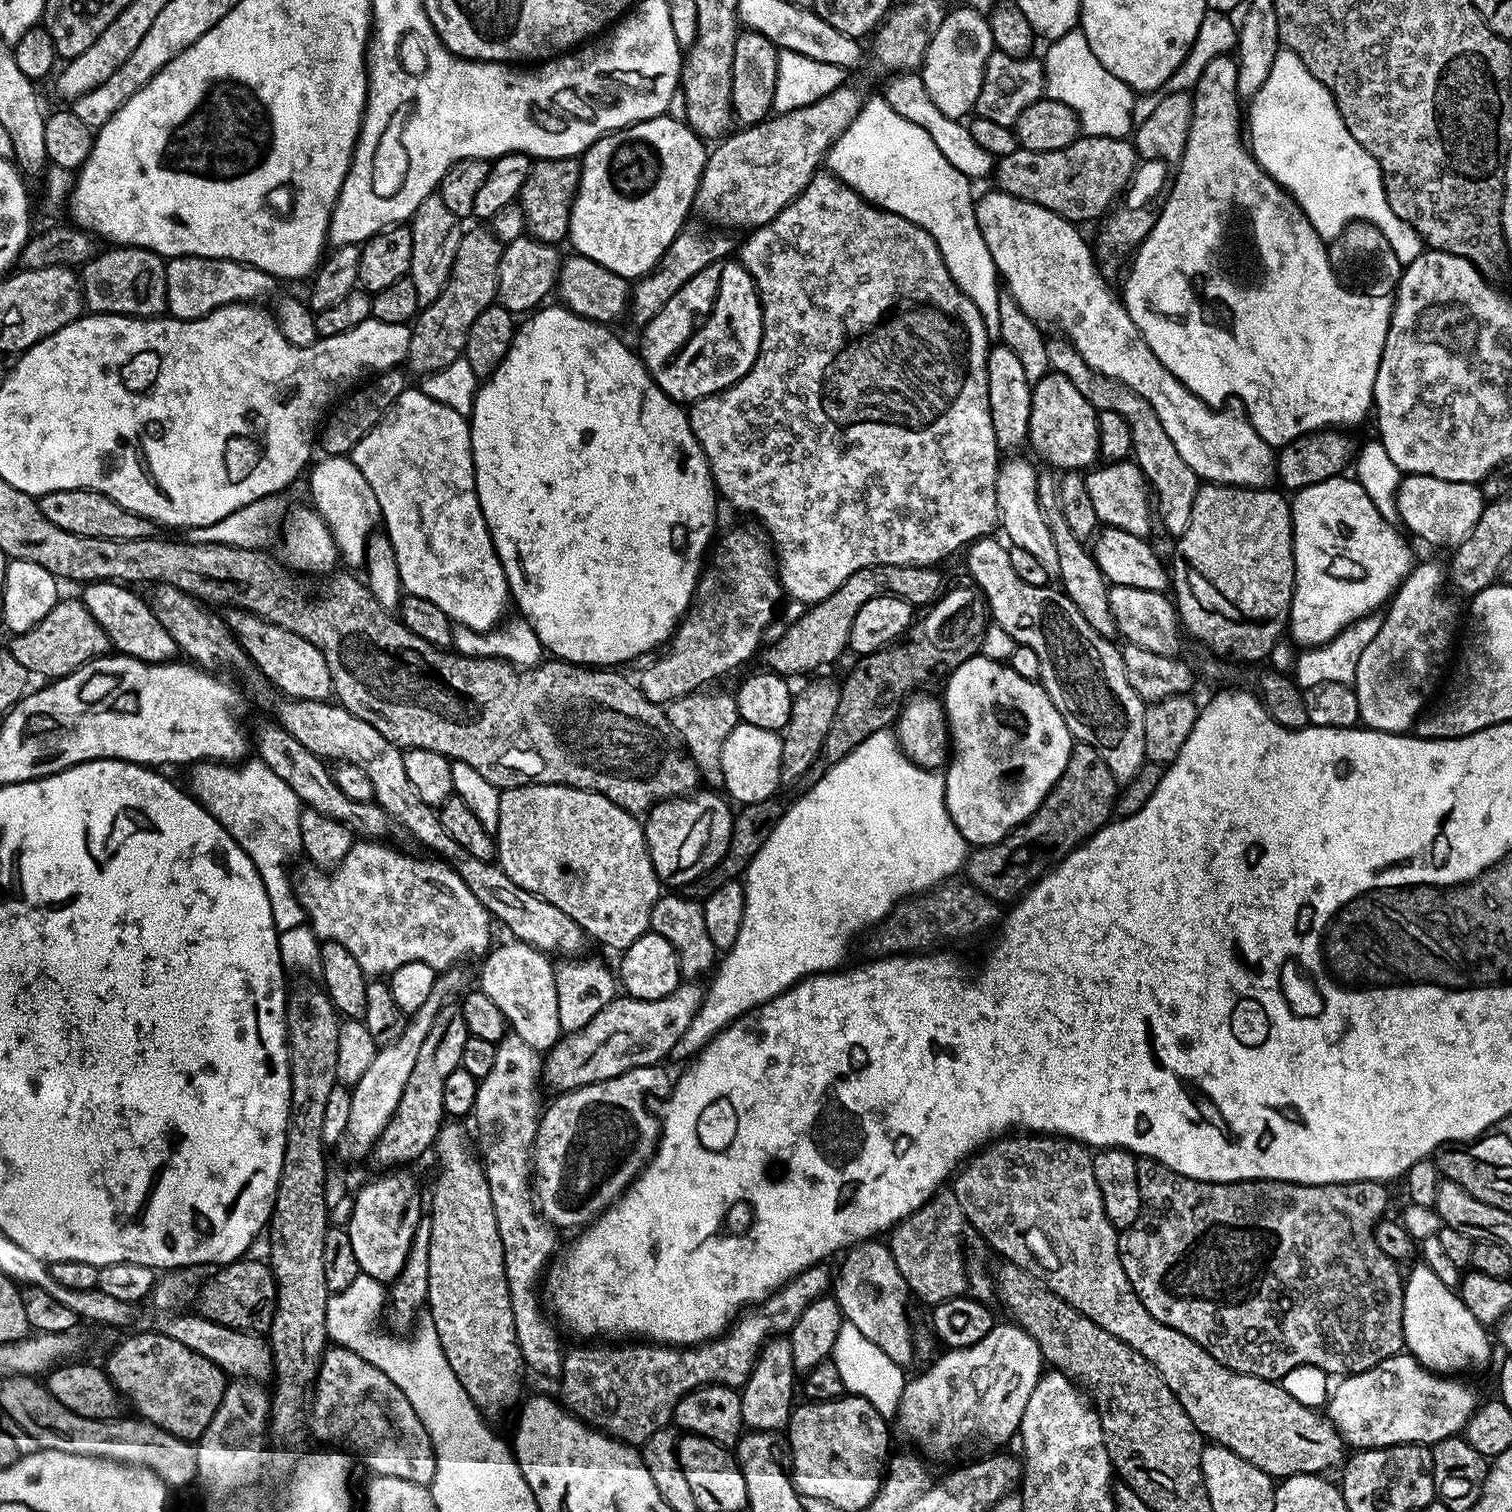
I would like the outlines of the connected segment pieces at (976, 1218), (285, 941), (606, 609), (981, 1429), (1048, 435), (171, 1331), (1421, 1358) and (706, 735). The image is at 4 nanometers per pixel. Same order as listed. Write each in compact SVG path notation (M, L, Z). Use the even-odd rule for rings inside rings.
M1005 1134L993 1139L991 1143L979 1149L979 1151L961 1163L958 1171L955 1173L954 1179L951 1181L950 1191L958 1198L958 1206L962 1206L962 1214L966 1214L968 1221L980 1231L980 1237L988 1243L989 1249L993 1253L1001 1252L1004 1255L1003 1259L1007 1263L1017 1264L1019 1268L1026 1270L1035 1280L1045 1284L1054 1294L1058 1294L1058 1298L1065 1300L1074 1310L1085 1315L1086 1318L1092 1319L1103 1330L1109 1331L1115 1338L1121 1339L1126 1345L1133 1347L1134 1350L1148 1359L1157 1368L1157 1372L1165 1380L1166 1386L1177 1396L1178 1402L1182 1404L1182 1409L1186 1410L1186 1414L1190 1416L1190 1421L1201 1432L1205 1441L1220 1444L1224 1448L1234 1450L1234 1454L1238 1454L1238 1458L1246 1458L1246 1462L1258 1466L1267 1476L1273 1478L1296 1476L1298 1474L1310 1474L1314 1476L1327 1473L1327 1468L1332 1468L1335 1464L1337 1466L1343 1465L1346 1460L1345 1442L1340 1436L1340 1431L1332 1425L1332 1421L1328 1419L1323 1411L1302 1406L1302 1402L1290 1398L1290 1394L1286 1394L1284 1387L1277 1381L1263 1380L1257 1376L1230 1370L1222 1362L1214 1359L1201 1344L1194 1342L1194 1338L1190 1338L1186 1334L1182 1334L1178 1330L1174 1330L1170 1326L1158 1322L1158 1318L1154 1318L1148 1313L1146 1306L1142 1306L1138 1294L1132 1289L1130 1282L1126 1278L1126 1270L1122 1270L1118 1229L1112 1225L1110 1218L1106 1218L1106 1208L1102 1206L1102 1190L1098 1190L1098 1181L1094 1179L1093 1155L1093 1149L1089 1145L1082 1144L1079 1140L1067 1139L1063 1136Z
M248 758L242 766L233 766L228 762L197 762L191 765L192 788L197 800L208 809L208 813L217 820L226 831L242 846L244 853L254 862L258 874L262 878L262 886L266 886L266 898L270 898L270 918L274 918L274 926L280 937L280 957L285 969L292 972L319 973L321 939L305 923L304 908L296 897L296 885L293 873L288 873L288 863L297 855L301 855L300 847L300 814L302 805L299 798L258 758Z
M563 306L548 307L535 309L525 319L529 320L515 329L506 358L498 370L494 370L476 389L476 401L470 417L476 493L482 514L492 530L492 541L508 579L511 599L515 607L516 604L520 607L519 615L535 630L545 649L555 659L567 660L569 664L624 666L620 664L636 660L647 652L655 653L661 646L667 645L676 625L691 609L705 563L704 551L712 540L712 532L717 531L718 493L702 446L688 425L687 411L657 386L639 355L633 349L631 352L611 332L613 329L609 325L582 318Z
M1014 1322L1008 1324L997 1323L991 1330L990 1334L986 1334L986 1338L982 1338L982 1342L974 1342L974 1346L969 1348L954 1348L945 1351L945 1356L940 1356L933 1362L932 1366L925 1370L924 1376L916 1376L905 1383L902 1390L902 1398L900 1399L900 1407L894 1417L895 1423L900 1423L900 1428L917 1444L915 1447L921 1453L924 1453L931 1461L948 1460L955 1454L959 1448L964 1448L968 1443L985 1444L988 1450L996 1450L999 1444L1004 1444L1008 1439L1015 1437L1020 1431L1020 1423L1022 1422L1022 1414L1026 1414L1026 1402L1030 1402L1030 1394L1034 1394L1034 1386L1039 1382L1042 1375L1042 1357L1040 1355L1040 1347L1038 1342L1034 1342L1034 1338L1030 1334L1026 1334L1026 1330L1022 1330Z
M1051 370L1032 386L1032 409L1028 423L1027 443L1053 469L1088 470L1100 456L1100 431L1094 405L1082 398L1074 382Z
M172 1314L164 1318L164 1321L158 1324L159 1331L182 1342L182 1346L210 1358L210 1362L214 1362L224 1371L225 1377L264 1382L267 1376L269 1379L273 1375L272 1350L263 1335L227 1328L199 1314L182 1315L184 1314Z
M1423 1262L1416 1263L1411 1265L1412 1273L1407 1273L1404 1281L1404 1348L1419 1364L1432 1372L1464 1374L1467 1368L1482 1367L1492 1356L1493 1341L1489 1329L1480 1324L1470 1310L1466 1310L1466 1302L1462 1302L1460 1295L1442 1282L1430 1266Z
M712 690L691 692L689 696L673 700L667 705L666 711L670 726L674 726L674 730L684 741L685 750L696 763L701 781L708 786L720 786L724 783L722 748L726 746L726 738L730 738L730 730L734 730L734 726L741 723L740 711L736 705L736 697L731 691L708 691Z

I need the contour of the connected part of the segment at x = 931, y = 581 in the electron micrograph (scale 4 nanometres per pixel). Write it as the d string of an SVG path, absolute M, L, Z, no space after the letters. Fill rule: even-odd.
M882 564L850 574L850 578L846 578L846 582L842 582L842 586L838 586L838 590L830 594L830 598L804 610L804 613L781 634L780 641L773 648L763 649L763 667L779 672L785 678L793 678L792 676L800 676L803 672L812 672L815 668L824 668L827 664L834 663L840 655L848 652L850 625L865 602L870 602L870 598L881 594L891 594L903 596L904 600L913 606L931 606L940 599L946 588L940 570L936 566L920 568L911 564L903 568L897 564Z

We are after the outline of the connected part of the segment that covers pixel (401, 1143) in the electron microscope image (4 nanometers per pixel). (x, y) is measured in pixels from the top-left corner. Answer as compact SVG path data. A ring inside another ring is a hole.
M459 1003L444 1005L430 1034L426 1034L426 1040L422 1042L422 1054L418 1054L417 1061L414 1062L413 1073L406 1082L398 1110L393 1114L386 1130L376 1140L372 1159L374 1158L381 1168L407 1165L404 1163L418 1159L435 1145L437 1134L440 1133L446 1118L442 1104L446 1077L460 1067L463 1047L466 1046L468 1036Z

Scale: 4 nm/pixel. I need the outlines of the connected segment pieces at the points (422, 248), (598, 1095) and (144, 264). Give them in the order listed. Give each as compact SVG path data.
M439 194L427 196L418 206L418 210L412 215L410 227L412 230L412 261L410 262L410 279L414 282L414 290L418 290L418 302L421 306L432 304L438 294L446 286L446 282L452 276L454 258L458 254L458 242L462 235L461 221L442 202Z
M653 1066L651 1068L635 1068L626 1074L618 1074L618 1078L610 1078L602 1082L594 1082L587 1084L581 1088L573 1088L570 1092L560 1092L557 1095L557 1100L552 1105L543 1109L540 1125L536 1131L536 1145L532 1147L532 1179L534 1181L534 1200L538 1205L539 1211L542 1213L545 1220L557 1229L576 1228L575 1230L583 1229L585 1226L592 1223L597 1216L600 1216L619 1200L624 1191L627 1190L632 1181L639 1176L641 1170L648 1165L652 1155L656 1152L656 1143L660 1141L660 1122L655 1111L648 1109L647 1096L657 1096L663 1098L670 1091L670 1076L663 1072L663 1067Z
M112 246L109 249L93 256L79 273L87 311L109 316L159 317L168 307L165 257L148 248Z

